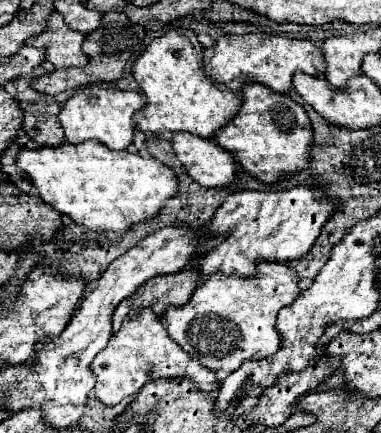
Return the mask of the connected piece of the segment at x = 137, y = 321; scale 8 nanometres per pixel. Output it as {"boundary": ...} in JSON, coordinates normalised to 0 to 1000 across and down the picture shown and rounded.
{"boundary":[[[394,711],[367,716],[357,730],[325,739],[310,771],[299,771],[283,799],[241,831],[241,859],[252,864],[252,919],[278,933],[299,938],[320,924],[352,915],[383,882],[415,873],[499,873],[525,905],[556,905],[572,896],[577,878],[562,855],[520,841],[483,813],[436,767],[430,744],[404,730]]]}

